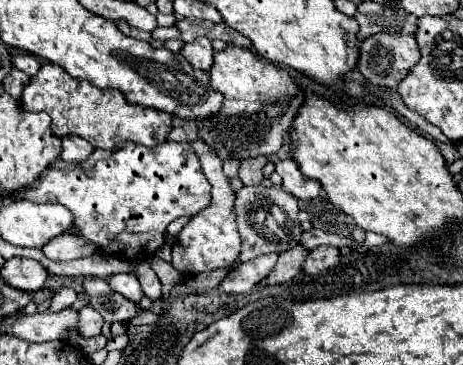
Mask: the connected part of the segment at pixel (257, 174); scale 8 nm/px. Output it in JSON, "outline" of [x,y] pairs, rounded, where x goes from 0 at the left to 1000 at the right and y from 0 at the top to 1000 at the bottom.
{"outline":[[[572,427],[559,433],[533,433],[521,444],[516,455],[516,488],[525,499],[525,510],[559,510],[568,499],[568,460],[577,449]]]}

